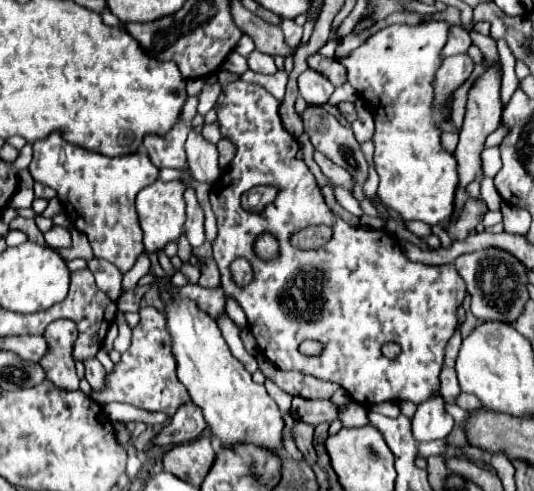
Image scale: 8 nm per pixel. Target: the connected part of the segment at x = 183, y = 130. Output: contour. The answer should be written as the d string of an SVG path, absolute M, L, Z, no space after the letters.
M180 118L166 134L146 134L142 144L154 166L186 170L186 154L184 154L186 136L188 136L188 126Z

